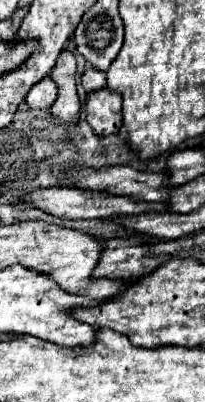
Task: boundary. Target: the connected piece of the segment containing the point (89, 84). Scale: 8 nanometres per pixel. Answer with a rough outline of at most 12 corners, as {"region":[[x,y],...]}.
{"region":[[87,68],[81,76],[85,92],[105,86],[105,72]]}

